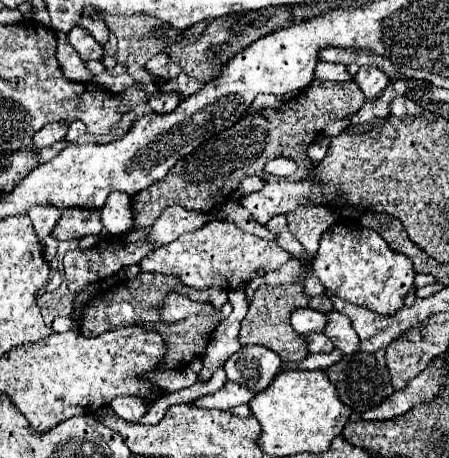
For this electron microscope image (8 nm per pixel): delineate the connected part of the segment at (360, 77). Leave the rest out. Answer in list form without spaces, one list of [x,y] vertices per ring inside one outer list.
[[[365,65],[365,67],[359,67],[355,75],[355,83],[361,87],[367,99],[375,99],[389,85],[389,77],[385,75],[385,71],[373,65]]]

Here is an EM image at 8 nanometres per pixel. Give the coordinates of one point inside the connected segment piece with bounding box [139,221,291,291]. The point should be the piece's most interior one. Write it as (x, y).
(218, 255)

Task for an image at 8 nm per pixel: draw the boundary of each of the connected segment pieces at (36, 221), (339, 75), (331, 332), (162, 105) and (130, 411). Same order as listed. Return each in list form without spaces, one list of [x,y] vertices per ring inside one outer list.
[[[31,207],[27,211],[27,215],[31,217],[39,239],[45,239],[53,231],[53,227],[57,225],[61,211],[57,211],[57,207]]]
[[[319,61],[311,85],[313,83],[325,83],[325,81],[351,81],[351,79],[353,77],[347,73],[347,67],[345,65],[335,65],[335,63]]]
[[[329,311],[325,313],[325,317],[327,317],[327,325],[323,333],[333,341],[337,349],[343,351],[343,355],[355,353],[359,349],[359,337],[353,331],[351,319],[339,311]]]
[[[171,91],[171,93],[149,93],[147,101],[149,101],[149,107],[155,113],[171,113],[179,105],[181,93],[179,91]]]
[[[123,395],[123,397],[115,397],[113,401],[111,401],[111,407],[113,407],[113,411],[121,417],[121,419],[125,419],[125,421],[133,421],[133,423],[137,423],[137,421],[141,421],[141,417],[147,413],[147,409],[149,409],[149,405],[147,405],[147,399],[143,397],[135,397],[135,395]]]

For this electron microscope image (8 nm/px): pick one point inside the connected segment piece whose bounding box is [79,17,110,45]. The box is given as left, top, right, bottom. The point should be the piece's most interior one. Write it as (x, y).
(100, 31)

